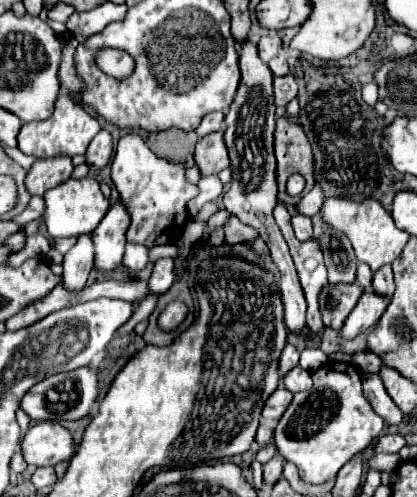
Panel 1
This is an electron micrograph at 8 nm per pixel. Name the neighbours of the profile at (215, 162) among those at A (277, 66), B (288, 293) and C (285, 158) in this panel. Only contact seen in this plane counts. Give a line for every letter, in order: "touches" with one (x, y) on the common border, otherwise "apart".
A: apart
B: touches (226, 147)
C: apart

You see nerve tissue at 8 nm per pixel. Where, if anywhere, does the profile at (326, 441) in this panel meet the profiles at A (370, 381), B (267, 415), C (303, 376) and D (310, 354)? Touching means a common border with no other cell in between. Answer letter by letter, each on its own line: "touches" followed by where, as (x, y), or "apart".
A: touches (369, 402)
B: touches (283, 413)
C: touches (310, 388)
D: touches (321, 366)

